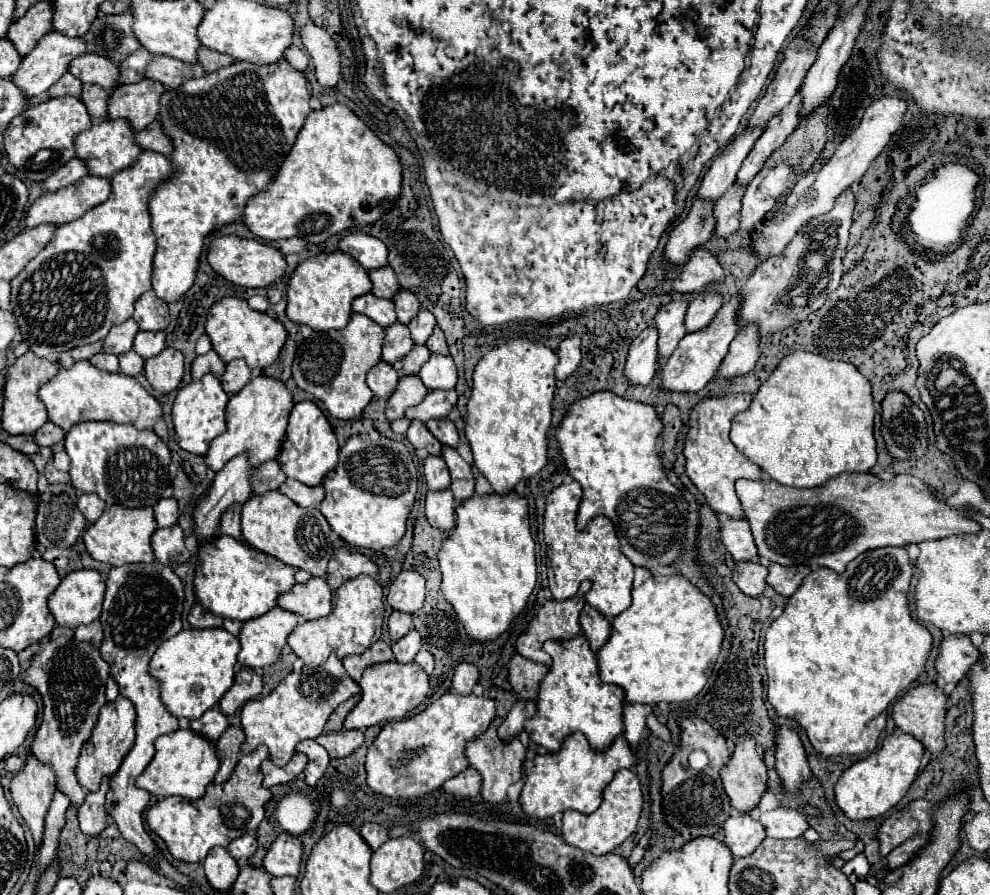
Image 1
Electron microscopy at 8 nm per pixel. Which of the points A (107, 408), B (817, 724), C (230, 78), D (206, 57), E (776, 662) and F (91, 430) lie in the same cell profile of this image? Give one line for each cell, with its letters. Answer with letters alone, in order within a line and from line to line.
A
B E
C
D
F

